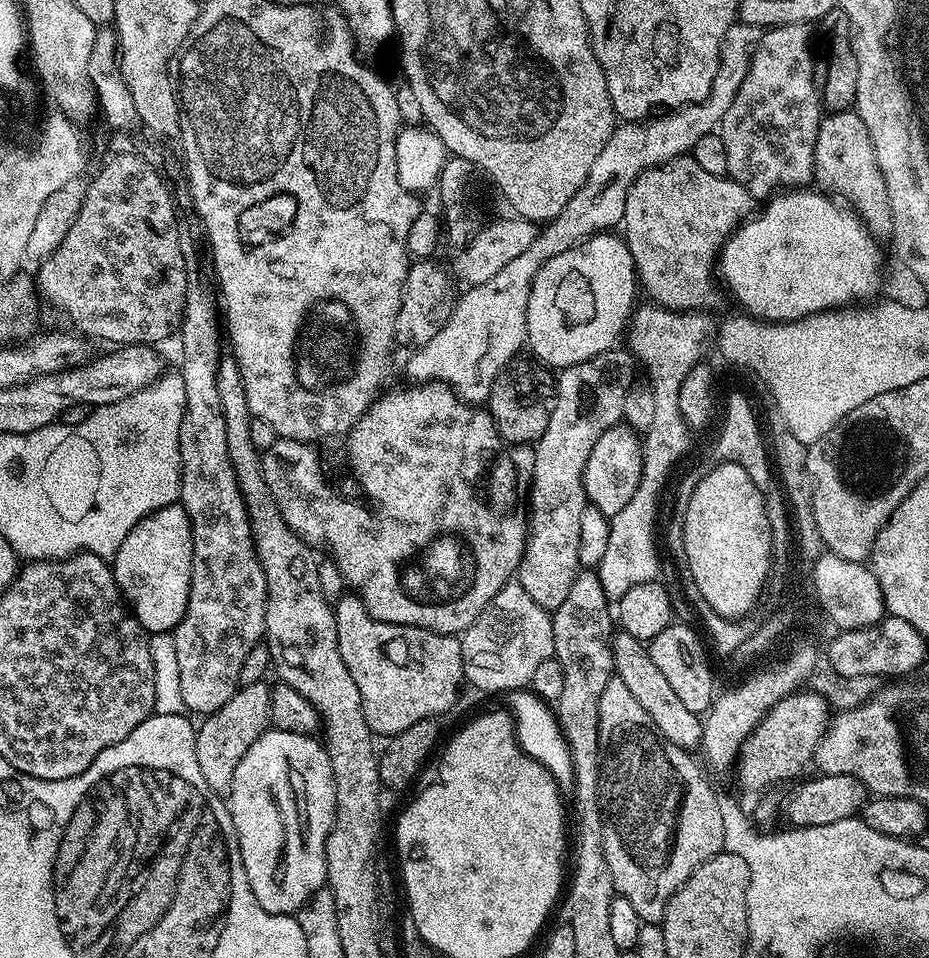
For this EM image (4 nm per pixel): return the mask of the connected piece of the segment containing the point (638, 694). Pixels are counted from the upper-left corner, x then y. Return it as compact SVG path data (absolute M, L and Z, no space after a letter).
M620 630L612 638L612 657L616 663L615 675L622 682L626 682L626 687L634 698L638 698L638 703L642 705L642 710L650 714L650 718L656 723L656 728L674 746L696 750L701 747L704 739L703 719L678 699L678 694L670 687L670 681L662 675L662 670L654 666L654 658L650 658L645 641L634 638L628 632Z

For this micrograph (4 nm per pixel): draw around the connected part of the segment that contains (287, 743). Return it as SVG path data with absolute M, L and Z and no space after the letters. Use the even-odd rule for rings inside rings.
M279 730L264 732L258 738L258 742L254 742L254 746L250 746L250 750L246 750L242 762L238 762L238 770L234 770L234 782L232 783L231 792L227 793L226 803L228 811L232 813L234 830L236 831L238 846L242 854L242 866L246 870L246 878L250 882L250 890L254 894L258 906L262 906L262 910L273 912L273 914L282 914L283 916L299 913L300 907L319 888L325 887L328 878L324 843L328 840L332 823L336 817L336 783L334 782L334 774L330 770L328 751L324 749L323 743L312 736L303 736L302 734L294 734L293 732L281 732Z

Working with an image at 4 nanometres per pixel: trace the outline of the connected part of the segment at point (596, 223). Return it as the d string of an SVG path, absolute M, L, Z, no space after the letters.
M734 22L722 36L719 47L718 74L715 75L711 92L702 103L688 104L677 112L668 112L663 116L649 119L645 124L637 121L621 123L598 154L597 161L590 168L587 182L579 188L573 199L543 227L538 235L544 238L544 258L556 257L573 248L583 238L597 235L623 221L626 194L630 186L646 169L673 160L676 156L689 153L694 143L703 134L715 131L724 120L727 110L734 102L734 94L741 88L745 74L749 72L752 56L759 44L761 31L751 24Z

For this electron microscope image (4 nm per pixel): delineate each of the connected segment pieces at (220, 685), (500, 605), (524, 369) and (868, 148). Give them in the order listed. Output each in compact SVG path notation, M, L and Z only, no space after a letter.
M196 274L188 277L188 297L184 303L184 319L180 322L178 337L180 336L180 368L178 375L182 378L186 390L186 406L182 414L182 426L178 434L180 443L180 499L179 503L186 510L186 514L192 523L192 577L190 578L190 594L186 602L186 614L182 622L171 633L174 638L174 650L178 650L178 678L182 682L182 702L189 713L200 712L207 714L226 706L230 698L235 694L240 684L240 671L242 662L246 662L246 654L254 650L254 646L264 640L264 628L266 627L266 574L260 565L260 559L256 553L256 544L252 540L252 527L248 521L248 503L244 501L244 495L238 484L236 471L230 462L230 450L226 448L226 418L222 418L222 402L218 398L218 366L222 349L220 349L220 336L216 333L216 320L212 317L212 300L208 297L208 288L196 277Z
M510 582L494 594L490 606L486 606L460 636L460 645L464 655L464 678L469 685L472 683L480 692L501 694L523 689L531 685L534 670L556 655L552 613L538 606L519 582Z
M516 358L493 384L486 401L486 410L492 415L496 429L505 445L535 445L550 422L551 402L554 395L554 376L545 365L535 359Z
M854 110L828 112L821 119L814 142L814 166L815 183L825 193L847 202L873 236L891 237L892 215L890 194L886 194L886 178L882 178L874 154L874 142L870 142L870 130L866 130L866 122L862 122L858 113Z

